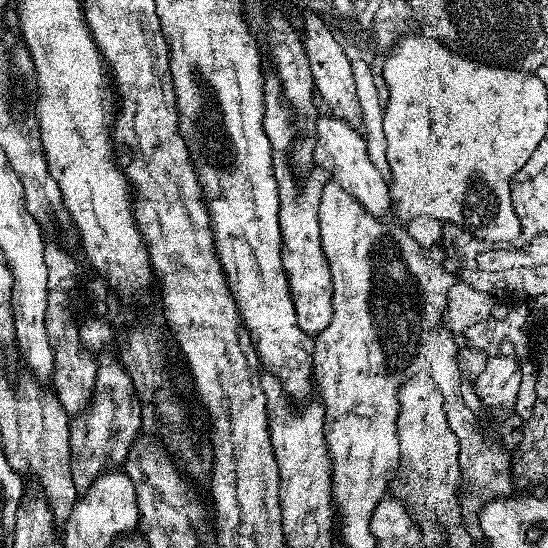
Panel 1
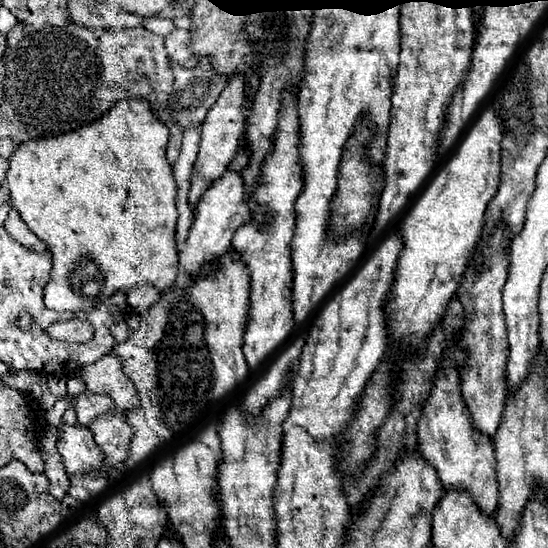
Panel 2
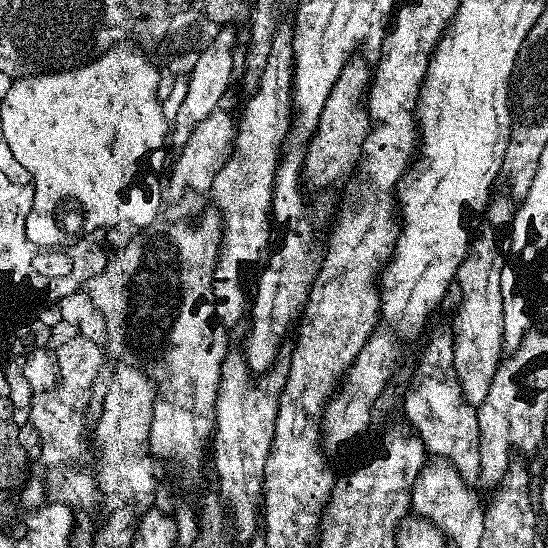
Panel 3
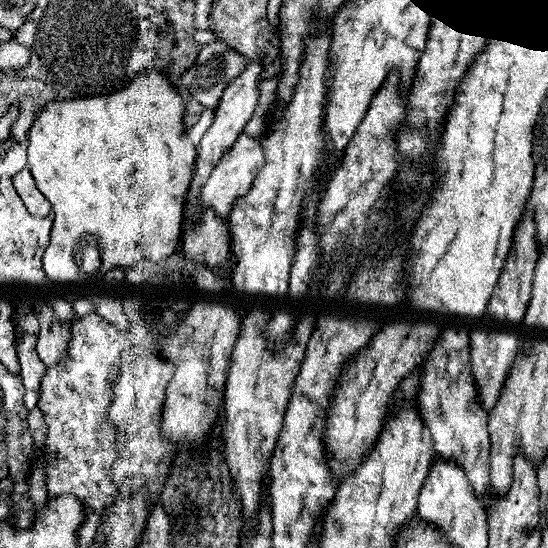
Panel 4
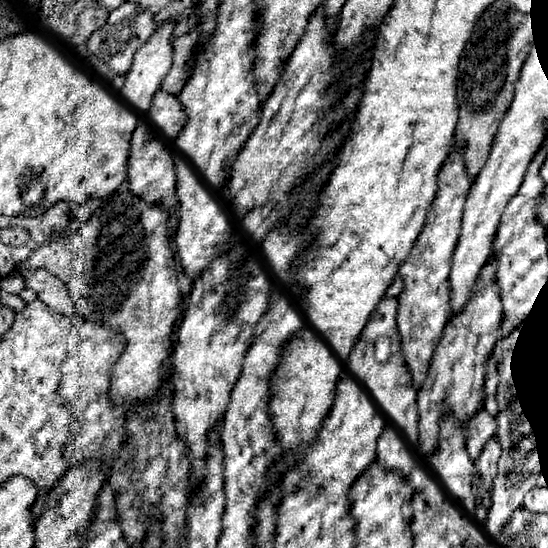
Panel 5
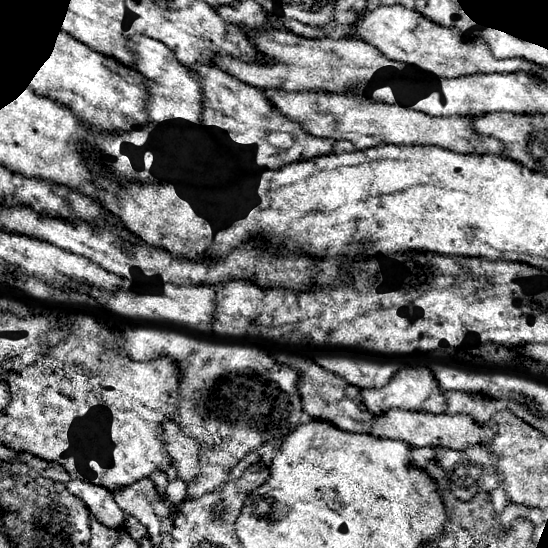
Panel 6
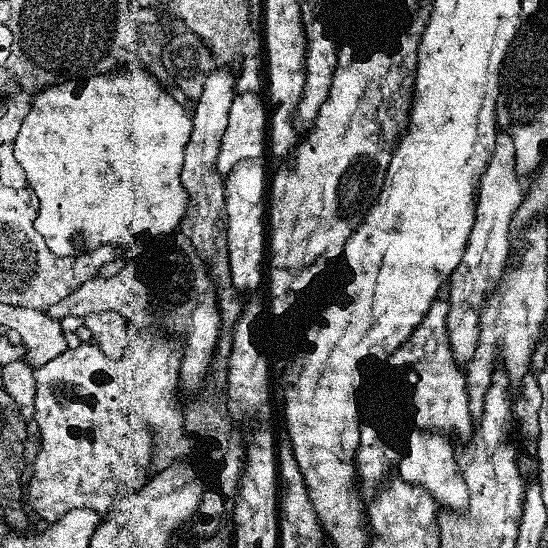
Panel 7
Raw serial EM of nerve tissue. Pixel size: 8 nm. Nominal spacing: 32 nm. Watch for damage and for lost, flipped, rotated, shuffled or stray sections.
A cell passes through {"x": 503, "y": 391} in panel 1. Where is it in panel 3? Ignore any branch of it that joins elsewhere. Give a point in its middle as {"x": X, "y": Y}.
{"x": 40, "y": 369}

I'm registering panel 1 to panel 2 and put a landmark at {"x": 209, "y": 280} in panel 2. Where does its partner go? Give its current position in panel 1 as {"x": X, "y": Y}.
{"x": 359, "y": 217}

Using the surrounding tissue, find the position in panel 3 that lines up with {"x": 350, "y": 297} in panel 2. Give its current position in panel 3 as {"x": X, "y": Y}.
{"x": 352, "y": 271}

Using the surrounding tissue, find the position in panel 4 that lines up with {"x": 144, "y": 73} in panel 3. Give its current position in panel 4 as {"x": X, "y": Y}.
{"x": 172, "y": 100}

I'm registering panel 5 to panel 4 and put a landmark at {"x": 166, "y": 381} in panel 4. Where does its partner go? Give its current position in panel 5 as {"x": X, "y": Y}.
{"x": 112, "y": 360}

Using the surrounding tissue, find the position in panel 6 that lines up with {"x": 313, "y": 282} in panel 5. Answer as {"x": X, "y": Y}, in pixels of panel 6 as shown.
{"x": 318, "y": 226}

